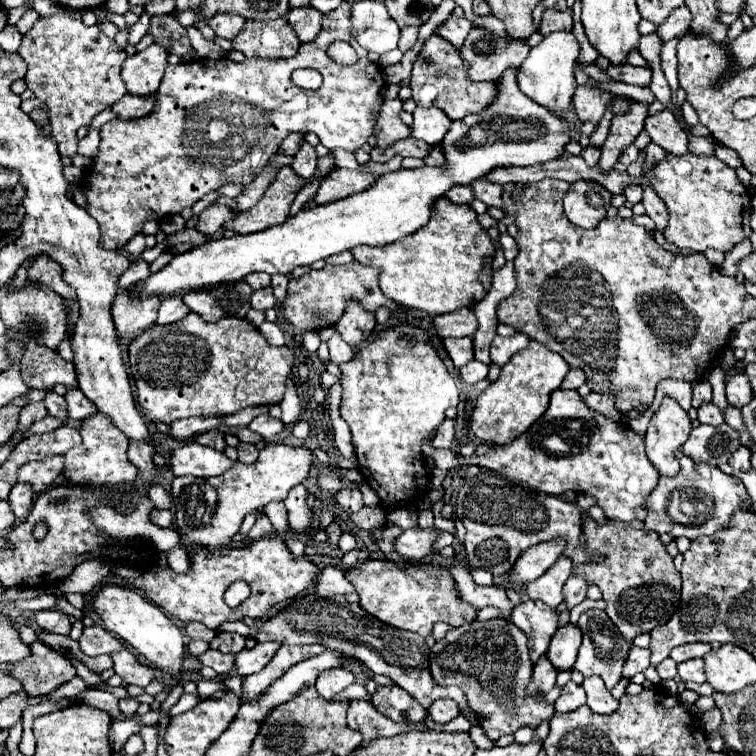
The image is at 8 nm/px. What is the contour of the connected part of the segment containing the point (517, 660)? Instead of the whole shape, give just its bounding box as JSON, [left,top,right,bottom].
[429,618,555,740]

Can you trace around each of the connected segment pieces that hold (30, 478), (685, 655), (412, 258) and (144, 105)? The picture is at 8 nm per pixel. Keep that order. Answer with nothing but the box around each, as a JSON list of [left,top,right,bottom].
[[17,456,63,494],[671,644,711,664],[351,198,495,316],[109,94,153,120]]

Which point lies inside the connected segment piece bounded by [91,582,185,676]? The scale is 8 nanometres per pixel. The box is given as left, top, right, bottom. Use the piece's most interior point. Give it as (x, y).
(126, 613)

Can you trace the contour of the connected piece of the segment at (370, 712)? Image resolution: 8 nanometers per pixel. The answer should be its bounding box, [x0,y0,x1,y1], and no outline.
[347,700,405,744]

